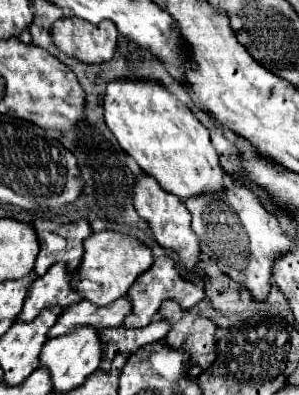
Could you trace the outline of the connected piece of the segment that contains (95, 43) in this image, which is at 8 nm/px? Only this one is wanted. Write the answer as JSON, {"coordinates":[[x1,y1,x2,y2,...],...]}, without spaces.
{"coordinates":[[66,17,56,21,50,33,58,49,82,63,110,61,118,43,118,29,110,21,92,25,78,17]]}

